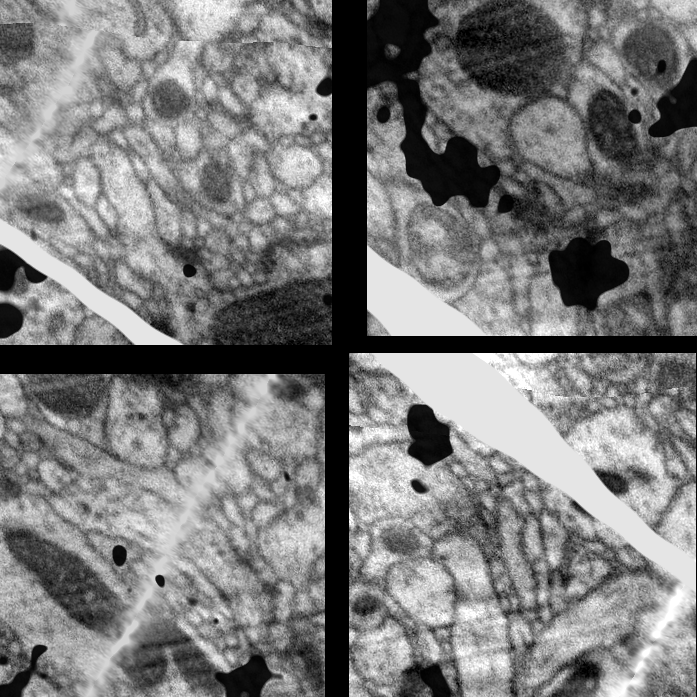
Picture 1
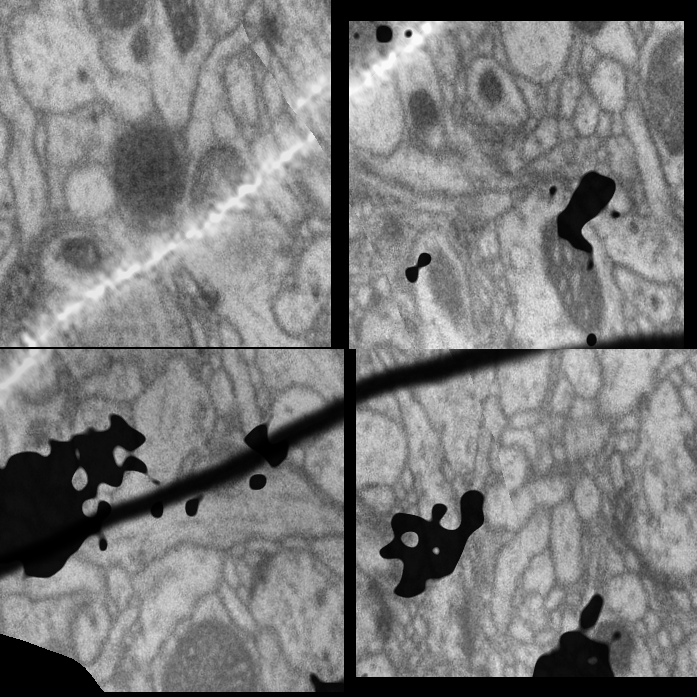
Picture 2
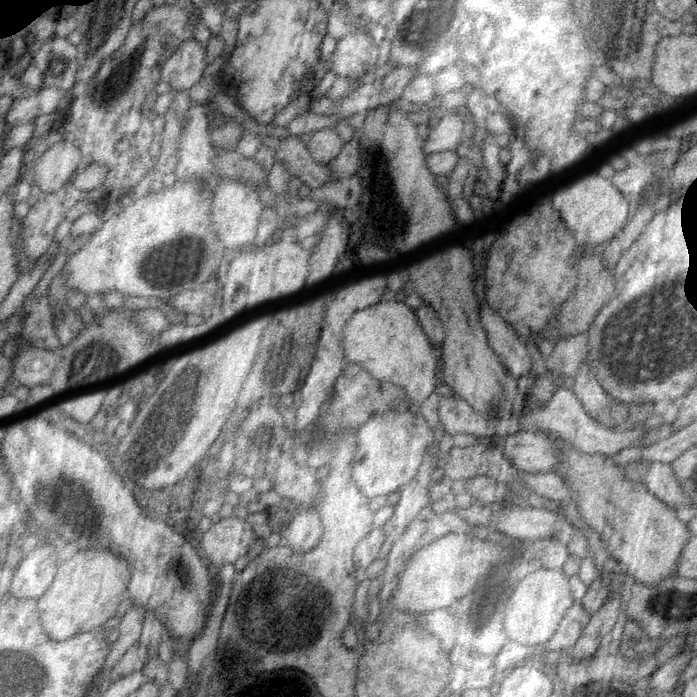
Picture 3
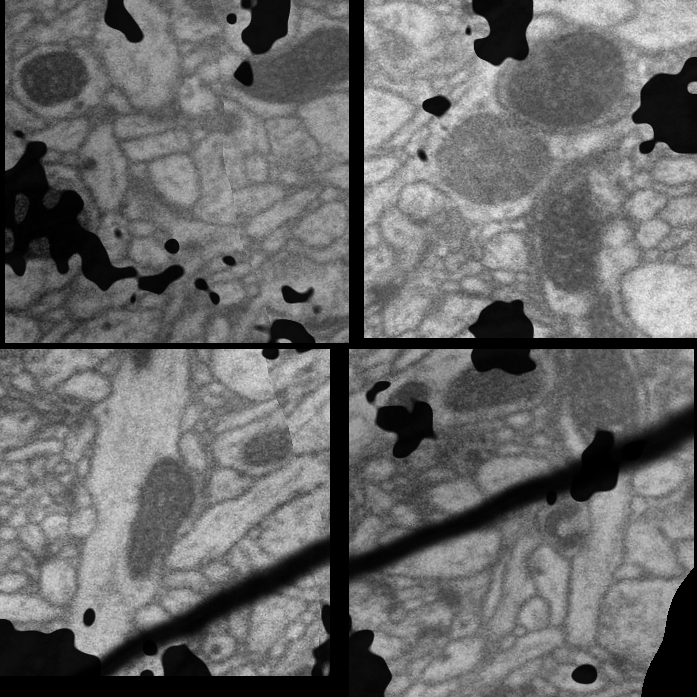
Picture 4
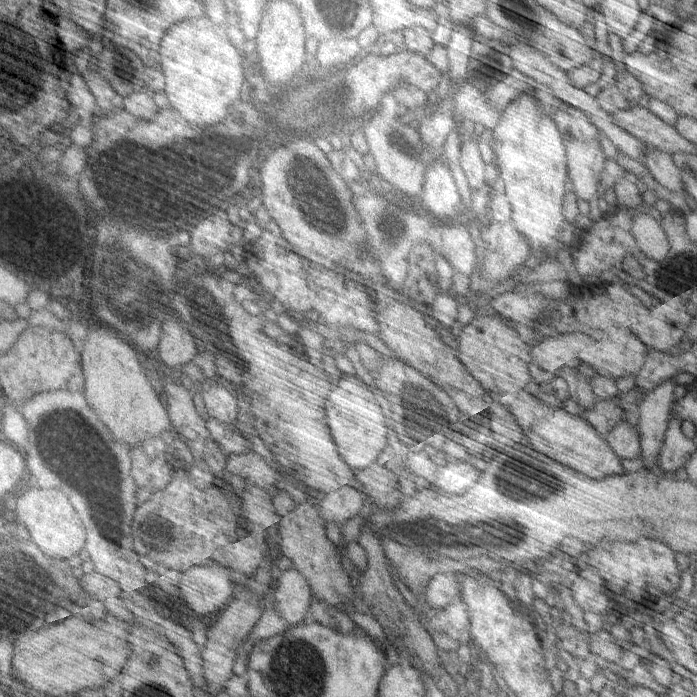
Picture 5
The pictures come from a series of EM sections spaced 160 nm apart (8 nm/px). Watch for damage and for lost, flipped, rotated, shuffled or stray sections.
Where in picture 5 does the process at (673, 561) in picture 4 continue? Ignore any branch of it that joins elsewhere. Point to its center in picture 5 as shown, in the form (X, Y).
(465, 4)

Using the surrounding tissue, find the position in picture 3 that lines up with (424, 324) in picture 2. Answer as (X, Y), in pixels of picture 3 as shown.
(210, 406)

